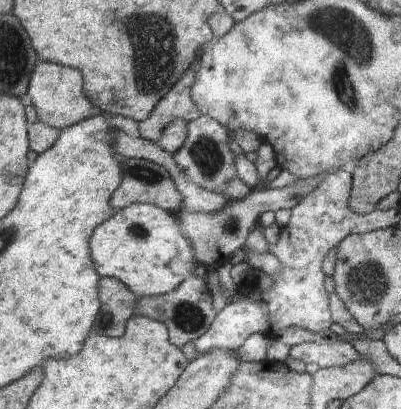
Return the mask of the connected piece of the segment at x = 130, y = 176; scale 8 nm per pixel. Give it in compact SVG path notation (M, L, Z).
M119 159L122 167L122 184L115 190L112 203L116 210L125 209L133 203L149 203L163 207L173 215L179 213L185 207L182 194L177 190L174 180L164 166L155 164L147 159Z

